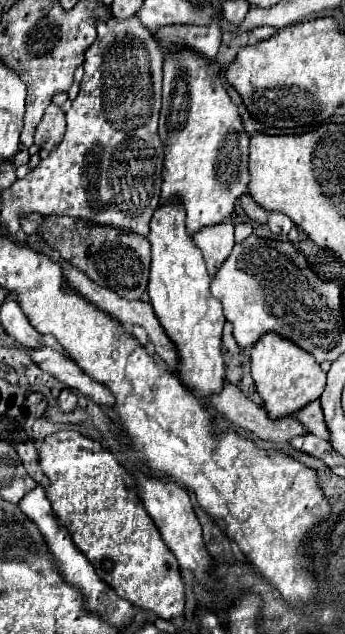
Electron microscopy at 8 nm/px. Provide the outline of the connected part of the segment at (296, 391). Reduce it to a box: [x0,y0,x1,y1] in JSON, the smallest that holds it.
[250,334,326,418]

